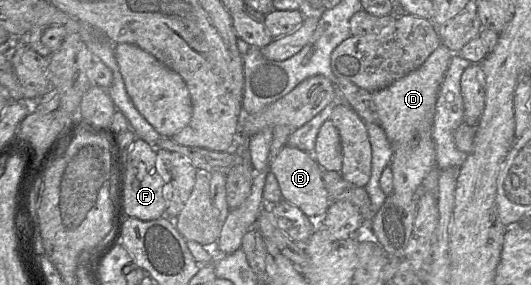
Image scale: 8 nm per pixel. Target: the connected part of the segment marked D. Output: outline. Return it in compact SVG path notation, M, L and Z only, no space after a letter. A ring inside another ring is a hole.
M442 43L417 69L372 94L380 126L392 145L393 156L389 166L393 173L393 192L398 195L416 198L423 179L436 167L433 138L421 139L418 145L413 145L413 131L419 121L428 121L433 126L440 85L453 54Z

